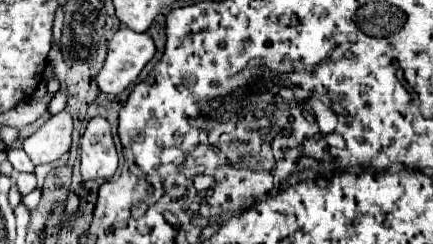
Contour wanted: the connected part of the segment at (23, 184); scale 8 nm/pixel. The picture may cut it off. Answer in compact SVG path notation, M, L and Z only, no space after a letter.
M19 174L19 176L17 176L17 190L21 192L21 196L29 194L35 186L37 186L35 174Z

